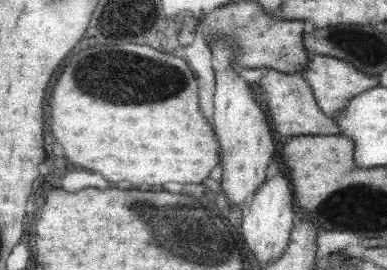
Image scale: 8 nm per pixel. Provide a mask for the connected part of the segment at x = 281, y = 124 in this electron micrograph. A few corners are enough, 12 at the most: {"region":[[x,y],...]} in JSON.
{"region":[[266,69],[269,122],[290,137],[339,135],[299,73]]}

